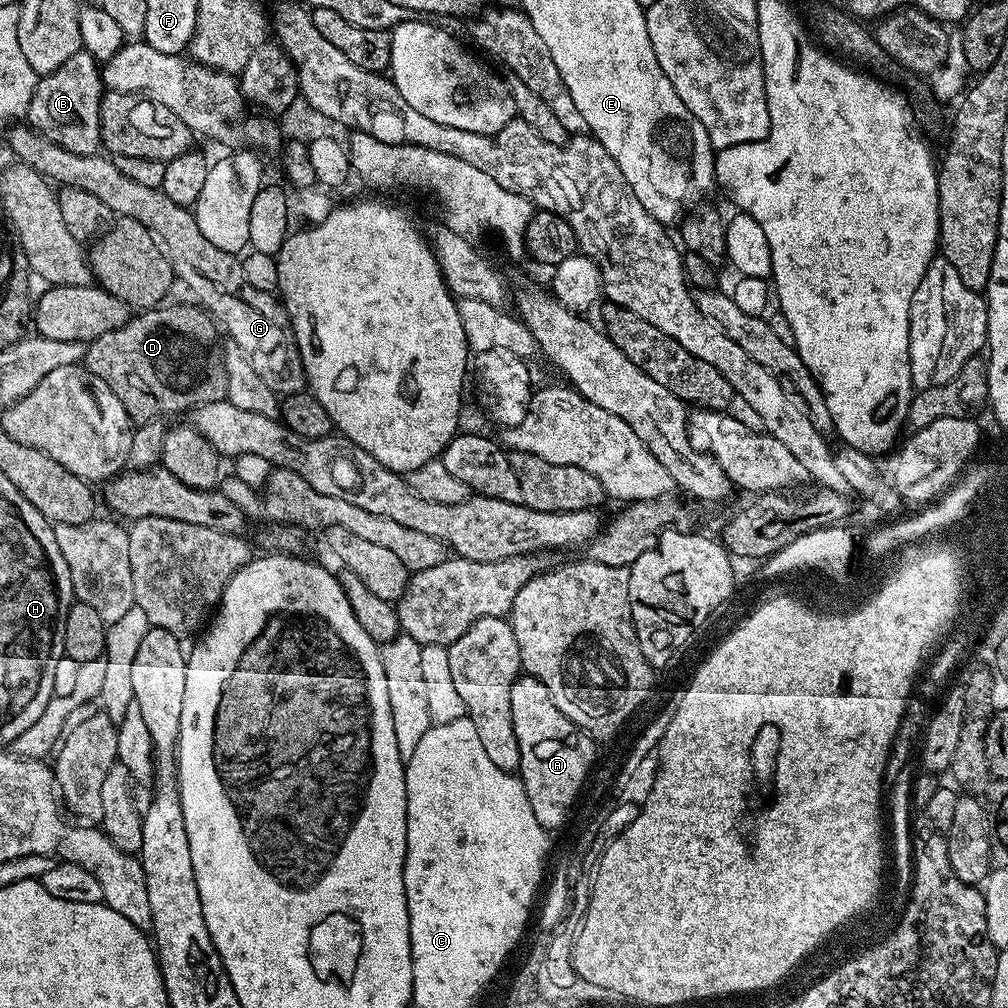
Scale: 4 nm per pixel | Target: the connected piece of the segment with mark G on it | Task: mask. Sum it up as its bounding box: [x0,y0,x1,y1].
[7,122,306,397]

